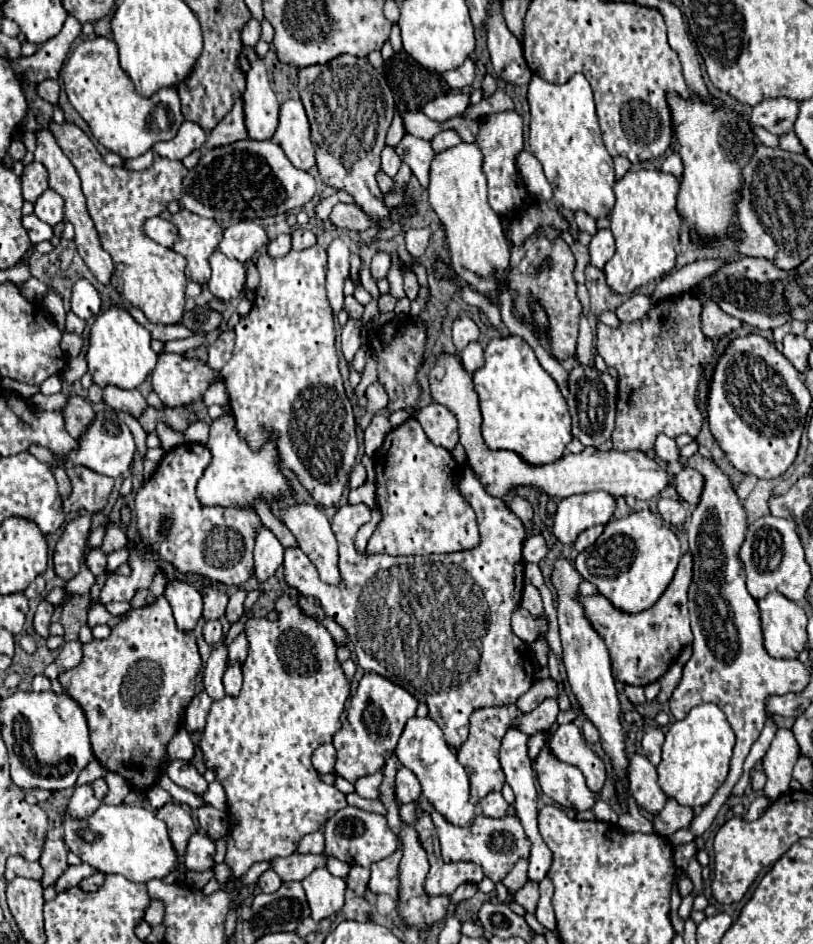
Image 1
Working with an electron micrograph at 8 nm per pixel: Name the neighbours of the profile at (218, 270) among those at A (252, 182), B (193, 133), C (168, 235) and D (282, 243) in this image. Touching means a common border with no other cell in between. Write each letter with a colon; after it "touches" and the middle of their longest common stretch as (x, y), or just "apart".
A: apart
B: apart
C: apart
D: apart

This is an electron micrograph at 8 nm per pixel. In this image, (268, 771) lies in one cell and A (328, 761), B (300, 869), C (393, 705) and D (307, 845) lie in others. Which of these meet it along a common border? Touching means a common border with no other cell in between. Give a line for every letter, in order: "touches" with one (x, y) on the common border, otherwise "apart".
A: touches (311, 756)
B: touches (281, 856)
C: touches (342, 717)
D: touches (303, 836)

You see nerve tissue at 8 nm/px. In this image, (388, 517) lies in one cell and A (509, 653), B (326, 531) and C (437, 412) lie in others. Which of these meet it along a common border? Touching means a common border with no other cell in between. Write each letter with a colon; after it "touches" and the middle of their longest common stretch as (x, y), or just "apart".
A: touches (446, 552)
B: apart
C: touches (429, 438)

